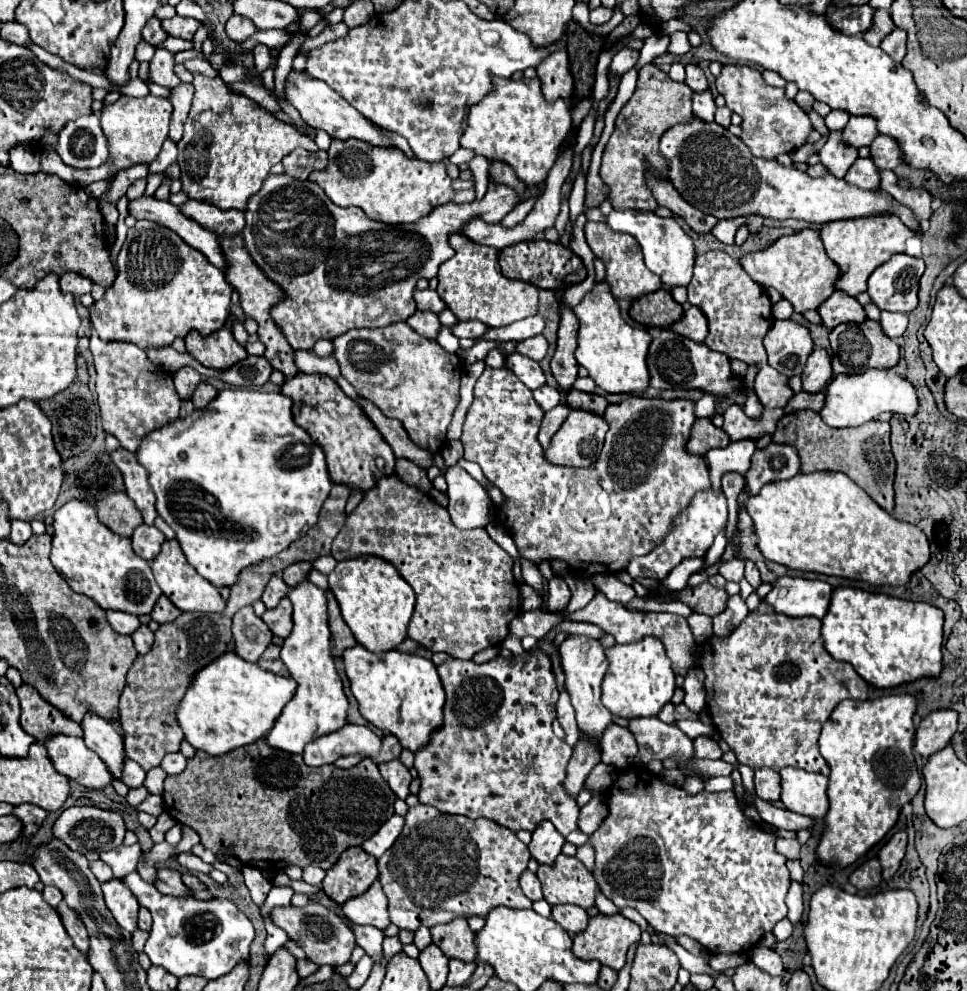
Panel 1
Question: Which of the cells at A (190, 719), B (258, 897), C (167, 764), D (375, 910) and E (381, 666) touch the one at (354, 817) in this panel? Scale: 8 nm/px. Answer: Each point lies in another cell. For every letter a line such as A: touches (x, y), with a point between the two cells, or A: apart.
A: touches (229, 751)
B: touches (251, 866)
C: touches (180, 772)
D: apart
E: apart

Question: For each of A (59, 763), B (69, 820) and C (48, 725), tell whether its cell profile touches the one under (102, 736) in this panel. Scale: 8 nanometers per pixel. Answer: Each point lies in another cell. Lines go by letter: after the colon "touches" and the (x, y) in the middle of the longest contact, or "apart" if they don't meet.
A: touches (99, 756)
B: apart
C: touches (82, 730)

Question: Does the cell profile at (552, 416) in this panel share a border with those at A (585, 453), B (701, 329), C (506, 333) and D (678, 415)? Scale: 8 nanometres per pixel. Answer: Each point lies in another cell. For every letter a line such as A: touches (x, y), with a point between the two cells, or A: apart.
A: touches (557, 429)
B: apart
C: apart
D: touches (538, 432)

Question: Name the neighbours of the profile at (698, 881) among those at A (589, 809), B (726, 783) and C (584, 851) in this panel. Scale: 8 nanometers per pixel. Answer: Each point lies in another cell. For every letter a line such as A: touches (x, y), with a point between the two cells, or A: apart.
A: touches (605, 817)
B: touches (718, 792)
C: touches (594, 854)

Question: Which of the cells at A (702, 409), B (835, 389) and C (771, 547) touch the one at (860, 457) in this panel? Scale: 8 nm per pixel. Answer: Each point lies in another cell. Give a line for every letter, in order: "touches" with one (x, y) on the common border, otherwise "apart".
A: apart
B: touches (842, 427)
C: touches (853, 482)

